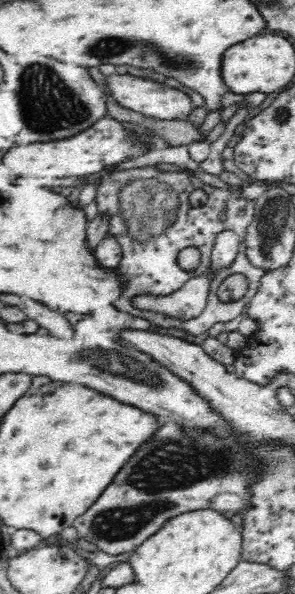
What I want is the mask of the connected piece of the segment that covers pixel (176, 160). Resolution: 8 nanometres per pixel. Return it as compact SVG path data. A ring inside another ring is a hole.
M185 145L152 149L147 155L134 157L130 161L123 161L116 168L120 170L140 169L140 167L154 166L161 163L176 164L182 170L189 170L195 173L203 171L200 163L196 163L190 159L188 146Z

